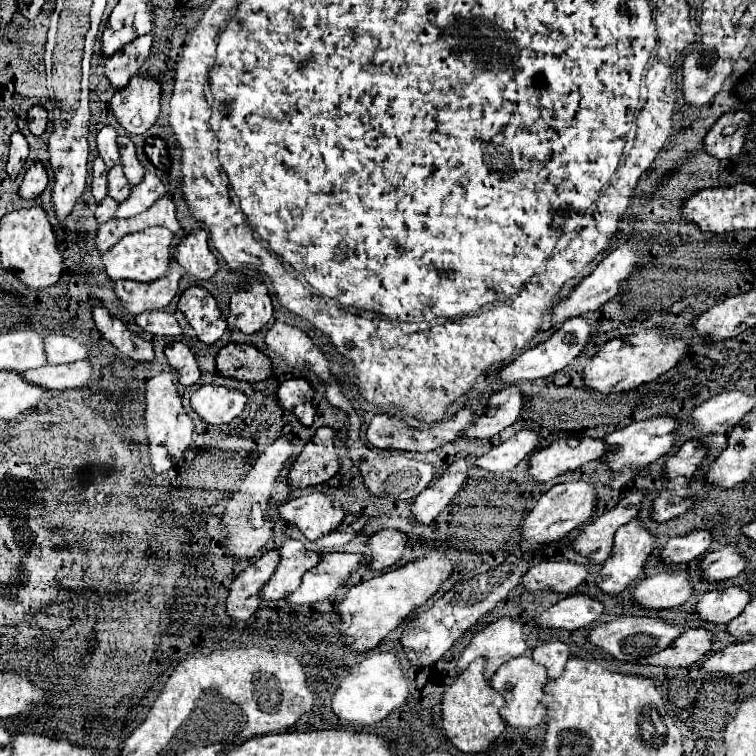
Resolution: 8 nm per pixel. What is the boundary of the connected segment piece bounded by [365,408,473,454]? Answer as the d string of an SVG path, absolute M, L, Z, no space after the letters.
M469 408L459 410L451 420L445 422L435 422L431 424L431 430L411 430L403 420L395 418L395 416L387 416L387 414L377 414L369 426L367 426L367 440L381 450L397 450L397 452L413 452L413 454L427 454L447 442L453 442L459 434L459 430L463 426L469 426L473 422L473 412Z

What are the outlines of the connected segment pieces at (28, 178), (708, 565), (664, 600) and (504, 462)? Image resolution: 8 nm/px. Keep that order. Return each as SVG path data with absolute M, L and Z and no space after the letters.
M35 162L23 176L23 182L19 186L19 196L25 198L25 200L35 200L41 196L41 192L47 188L47 172L45 168Z
M727 544L727 546L703 556L701 564L699 564L701 580L705 580L709 584L725 582L725 580L741 574L743 568L745 568L745 560L737 554L735 544Z
M663 572L641 580L633 592L633 604L645 610L669 610L687 602L693 594L691 576L687 572Z
M527 428L519 430L507 442L501 442L499 446L479 456L475 460L475 466L493 474L509 472L535 450L535 444L537 444L537 436L533 430L527 430Z

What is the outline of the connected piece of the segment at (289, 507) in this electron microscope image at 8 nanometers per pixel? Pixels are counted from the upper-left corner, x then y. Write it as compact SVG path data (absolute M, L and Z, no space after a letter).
M307 494L277 506L281 520L295 526L305 534L307 540L317 540L323 534L335 530L345 518L345 512L331 506L331 498L325 494Z

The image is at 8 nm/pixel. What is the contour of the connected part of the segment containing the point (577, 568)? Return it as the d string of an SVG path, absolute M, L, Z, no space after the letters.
M541 560L533 564L525 576L523 586L529 592L535 590L551 590L557 594L567 594L575 590L587 578L587 566L571 564L571 562L555 562L555 560Z

